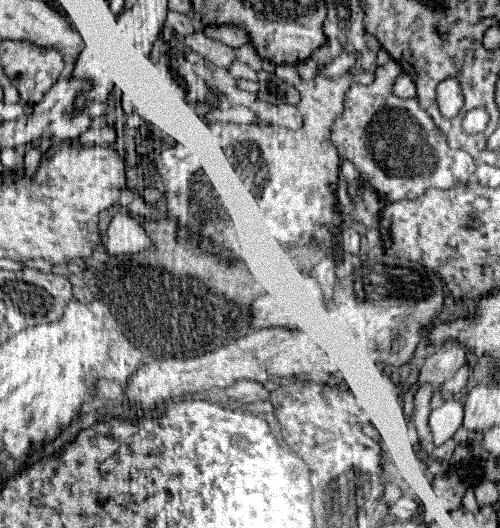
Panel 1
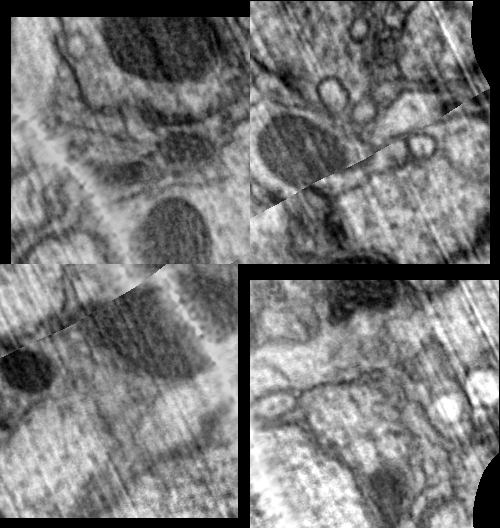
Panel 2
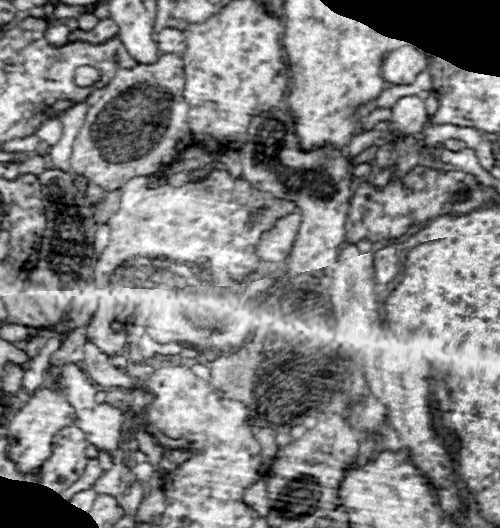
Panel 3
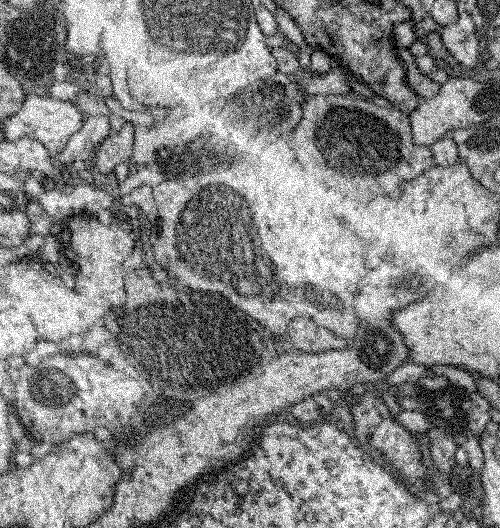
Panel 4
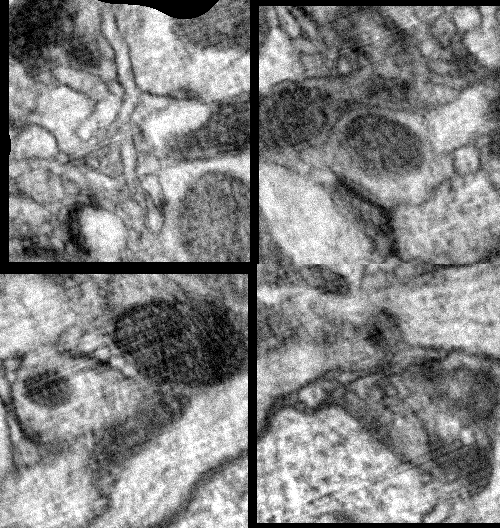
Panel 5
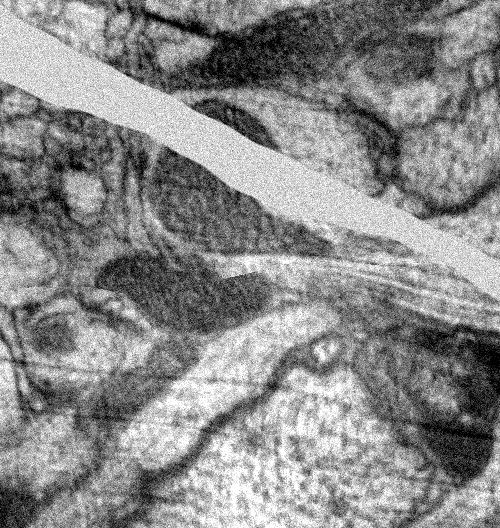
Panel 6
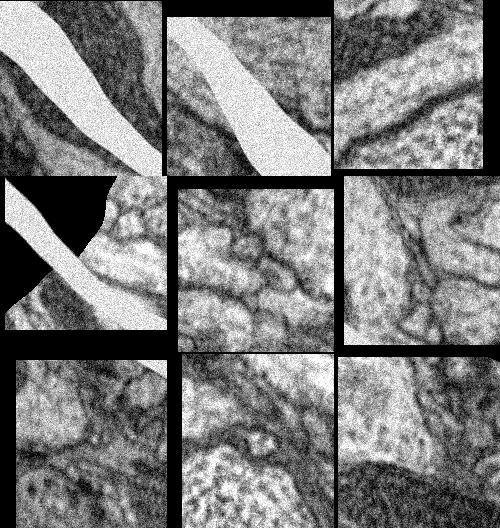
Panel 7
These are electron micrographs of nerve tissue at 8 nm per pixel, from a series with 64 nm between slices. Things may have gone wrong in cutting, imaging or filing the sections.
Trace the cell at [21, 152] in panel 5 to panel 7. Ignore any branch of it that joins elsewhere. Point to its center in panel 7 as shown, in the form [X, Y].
[129, 226]

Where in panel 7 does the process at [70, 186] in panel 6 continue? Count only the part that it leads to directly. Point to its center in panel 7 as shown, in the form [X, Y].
[152, 389]

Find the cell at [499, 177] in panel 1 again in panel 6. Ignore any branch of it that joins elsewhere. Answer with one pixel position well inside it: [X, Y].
[482, 70]

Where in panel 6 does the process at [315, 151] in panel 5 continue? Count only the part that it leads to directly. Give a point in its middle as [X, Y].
[333, 86]

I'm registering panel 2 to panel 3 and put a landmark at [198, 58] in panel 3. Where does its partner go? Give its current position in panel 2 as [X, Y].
[413, 178]

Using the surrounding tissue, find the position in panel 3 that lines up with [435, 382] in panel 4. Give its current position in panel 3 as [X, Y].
[370, 142]

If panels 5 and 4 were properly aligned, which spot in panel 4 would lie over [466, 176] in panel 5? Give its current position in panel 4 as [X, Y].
[444, 171]

